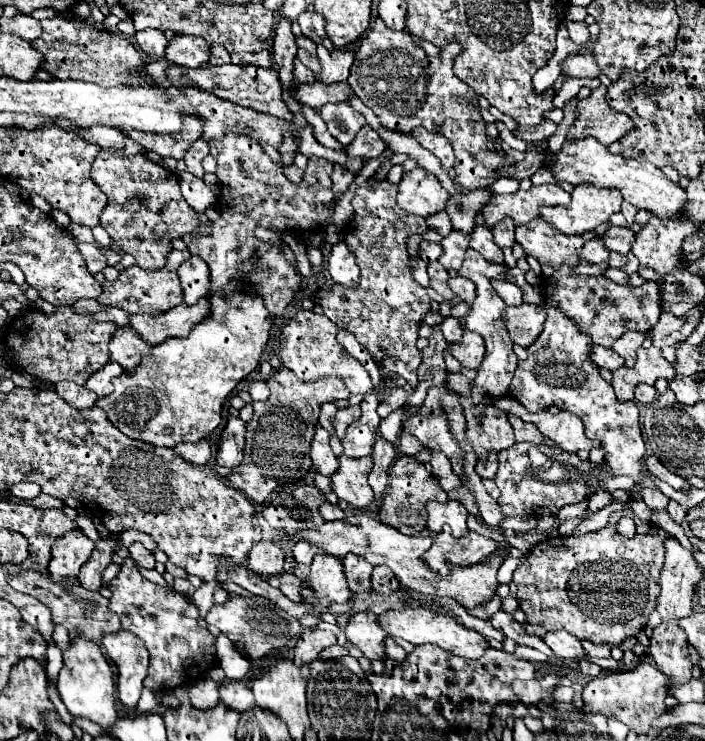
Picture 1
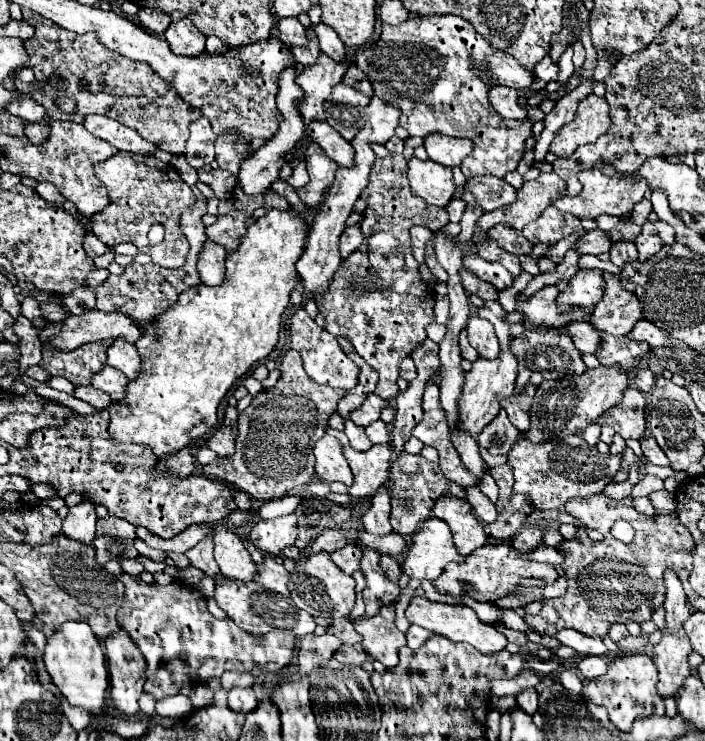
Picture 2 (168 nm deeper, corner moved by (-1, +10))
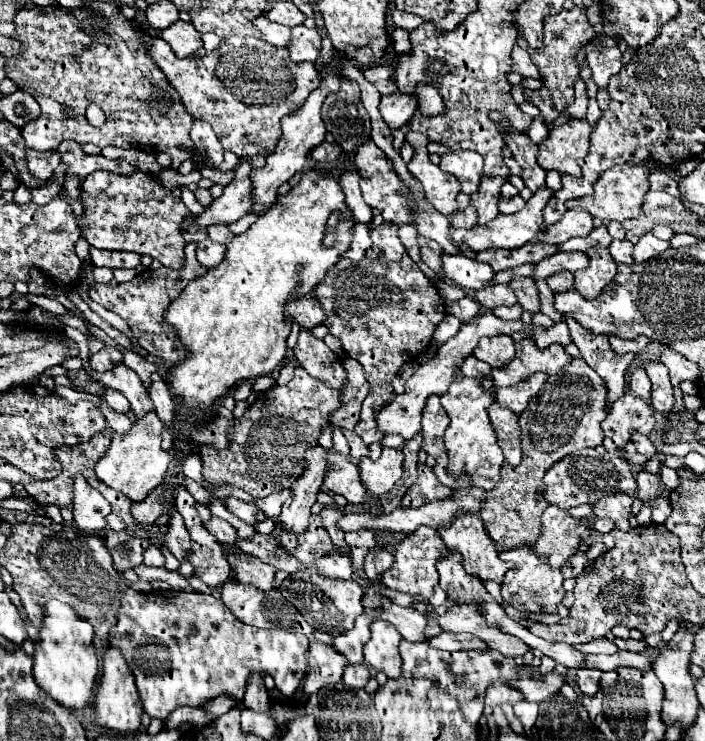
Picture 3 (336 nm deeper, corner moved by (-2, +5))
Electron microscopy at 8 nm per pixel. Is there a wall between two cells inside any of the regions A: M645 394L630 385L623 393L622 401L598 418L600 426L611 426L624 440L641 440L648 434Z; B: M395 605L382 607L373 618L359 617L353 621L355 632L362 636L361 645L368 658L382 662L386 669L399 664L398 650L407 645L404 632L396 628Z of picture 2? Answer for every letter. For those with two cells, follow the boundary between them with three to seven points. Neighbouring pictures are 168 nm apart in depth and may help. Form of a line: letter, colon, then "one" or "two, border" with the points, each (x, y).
A: one
B: one

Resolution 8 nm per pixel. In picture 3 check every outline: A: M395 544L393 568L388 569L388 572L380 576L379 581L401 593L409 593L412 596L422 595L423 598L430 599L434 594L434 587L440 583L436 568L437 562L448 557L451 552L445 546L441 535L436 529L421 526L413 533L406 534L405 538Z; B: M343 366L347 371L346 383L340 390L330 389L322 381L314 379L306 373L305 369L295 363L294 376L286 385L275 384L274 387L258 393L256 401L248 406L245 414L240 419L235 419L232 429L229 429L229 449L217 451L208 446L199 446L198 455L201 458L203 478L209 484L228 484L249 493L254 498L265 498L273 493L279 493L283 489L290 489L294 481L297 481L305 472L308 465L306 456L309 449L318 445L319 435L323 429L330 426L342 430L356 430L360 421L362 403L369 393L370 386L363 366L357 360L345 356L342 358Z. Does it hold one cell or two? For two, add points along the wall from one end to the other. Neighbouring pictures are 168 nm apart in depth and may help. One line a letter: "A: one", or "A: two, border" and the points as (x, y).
A: one
B: two, border (340, 390), (340, 406), (329, 417), (332, 425)

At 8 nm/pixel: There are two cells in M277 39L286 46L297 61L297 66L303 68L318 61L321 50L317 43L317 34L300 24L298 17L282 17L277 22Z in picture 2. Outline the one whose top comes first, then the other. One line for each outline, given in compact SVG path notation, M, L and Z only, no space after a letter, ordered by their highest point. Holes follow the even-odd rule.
M282 17L277 22L277 39L288 47L307 44L307 29L300 24L298 17Z
M311 27L307 29L306 37L308 38L307 44L291 47L291 52L300 68L316 63L321 54L319 43L317 43L317 34L311 30Z

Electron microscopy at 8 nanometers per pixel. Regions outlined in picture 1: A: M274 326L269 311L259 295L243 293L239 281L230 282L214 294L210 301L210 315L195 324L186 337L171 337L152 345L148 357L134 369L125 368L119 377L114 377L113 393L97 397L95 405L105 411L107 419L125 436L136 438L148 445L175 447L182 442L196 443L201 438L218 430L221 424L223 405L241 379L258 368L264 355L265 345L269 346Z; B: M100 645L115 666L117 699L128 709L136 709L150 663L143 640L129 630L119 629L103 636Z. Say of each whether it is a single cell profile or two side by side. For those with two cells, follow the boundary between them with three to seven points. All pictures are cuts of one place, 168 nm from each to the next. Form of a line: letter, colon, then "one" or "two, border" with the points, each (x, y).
A: one
B: one

